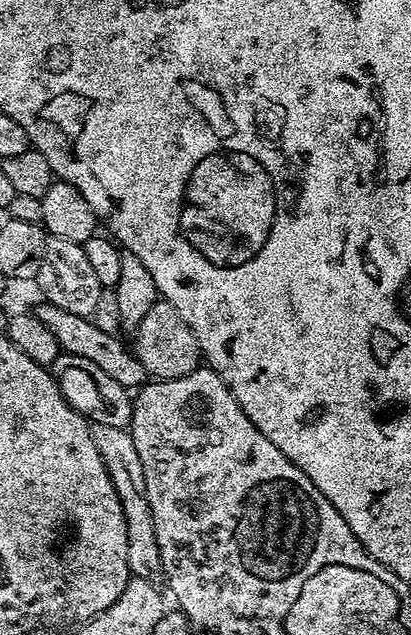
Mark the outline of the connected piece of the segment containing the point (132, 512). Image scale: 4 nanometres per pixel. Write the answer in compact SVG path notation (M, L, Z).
M92 423L91 429L94 445L102 457L102 465L106 465L110 481L114 481L114 493L118 493L118 501L122 501L122 513L126 517L128 570L135 578L143 579L146 583L156 583L164 574L162 553L158 553L158 537L154 537L154 517L146 501L142 461L138 457L138 449L134 449L131 430L101 423Z

